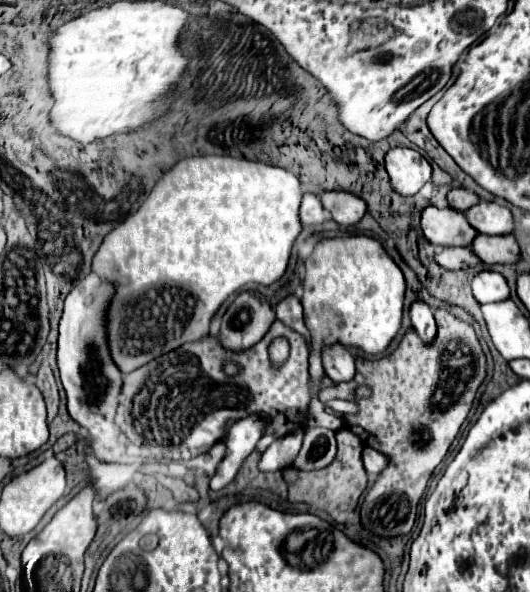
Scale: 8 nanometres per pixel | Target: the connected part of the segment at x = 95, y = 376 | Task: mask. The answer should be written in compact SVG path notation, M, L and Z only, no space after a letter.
M95 272L79 281L65 299L63 317L59 323L59 349L57 363L61 371L61 383L67 393L69 415L89 431L91 453L101 463L121 463L125 459L125 449L117 443L117 427L113 423L117 411L117 397L121 393L123 377L121 371L111 361L107 349L108 333L105 333L105 311L112 299L113 287L105 278L103 281Z

